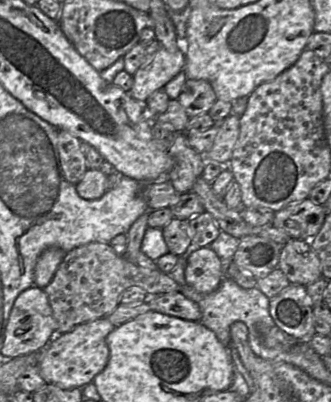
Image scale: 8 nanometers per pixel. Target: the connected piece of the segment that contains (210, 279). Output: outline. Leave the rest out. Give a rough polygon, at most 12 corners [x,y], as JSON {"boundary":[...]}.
{"boundary":[[209,247],[193,251],[185,280],[201,294],[223,280],[221,262]]}

